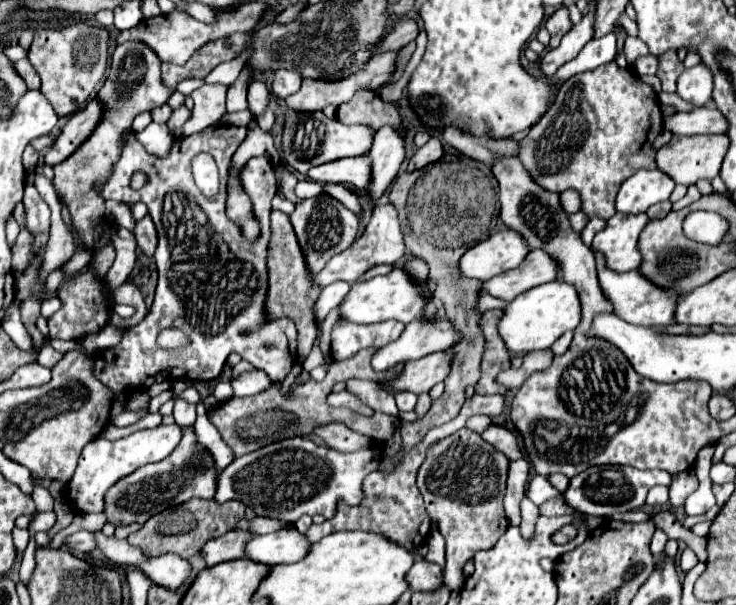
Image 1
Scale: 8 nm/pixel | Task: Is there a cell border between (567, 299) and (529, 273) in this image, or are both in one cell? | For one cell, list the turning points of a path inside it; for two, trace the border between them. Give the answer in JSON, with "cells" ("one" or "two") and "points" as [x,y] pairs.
{"cells":"two","points":[[508,302],[516,299],[519,294],[538,287],[538,285],[556,280]]}

